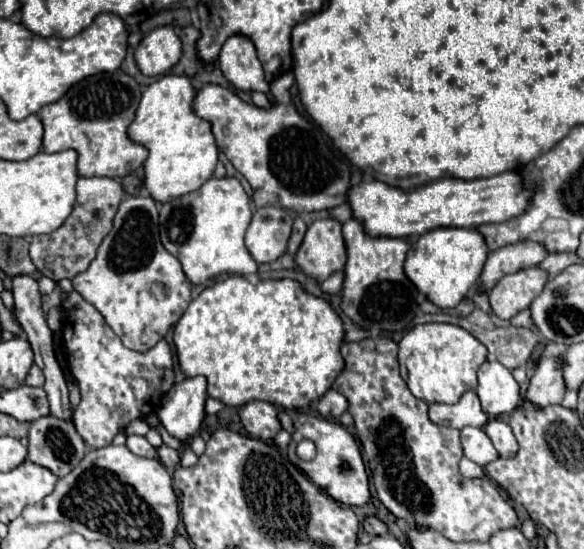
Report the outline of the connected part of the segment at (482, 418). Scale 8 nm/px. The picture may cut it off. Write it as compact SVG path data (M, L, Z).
M465 392L457 404L431 404L429 420L441 426L465 428L465 426L485 426L487 414L481 410L481 402L475 392Z

